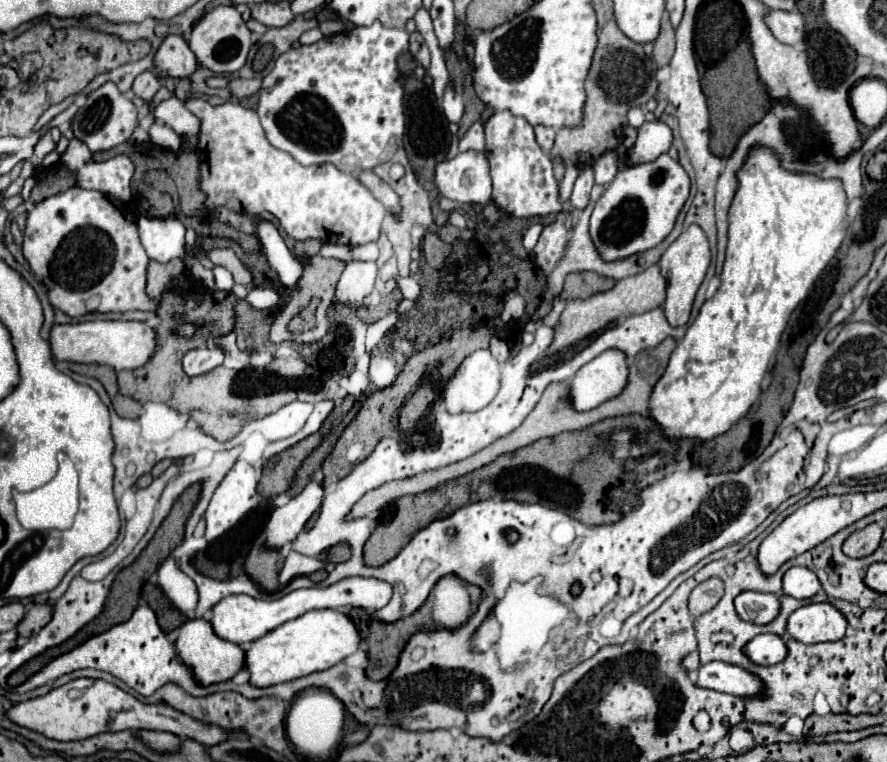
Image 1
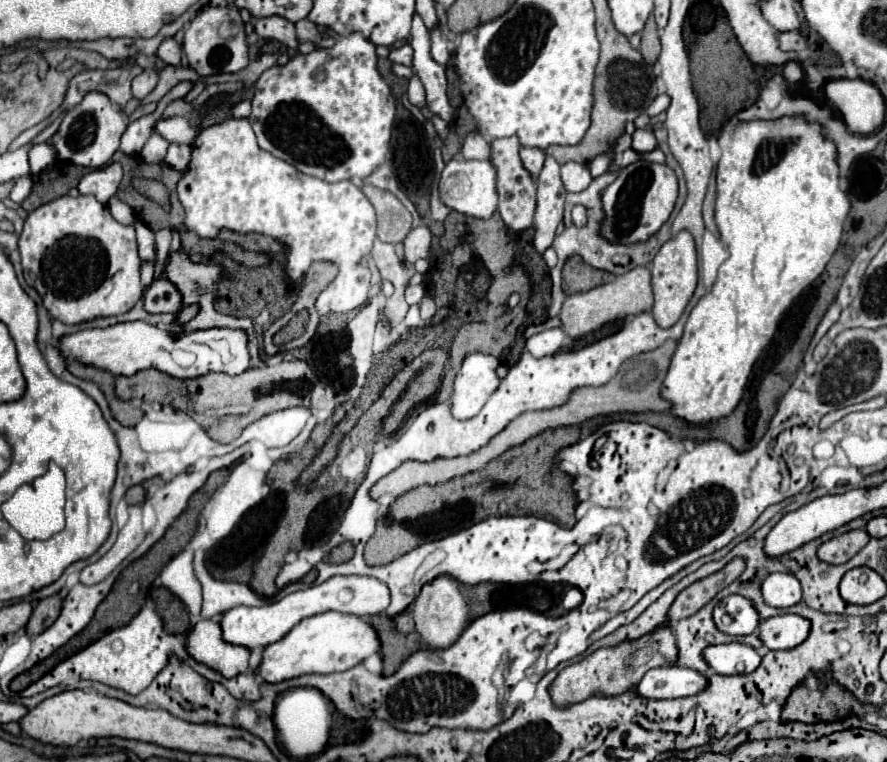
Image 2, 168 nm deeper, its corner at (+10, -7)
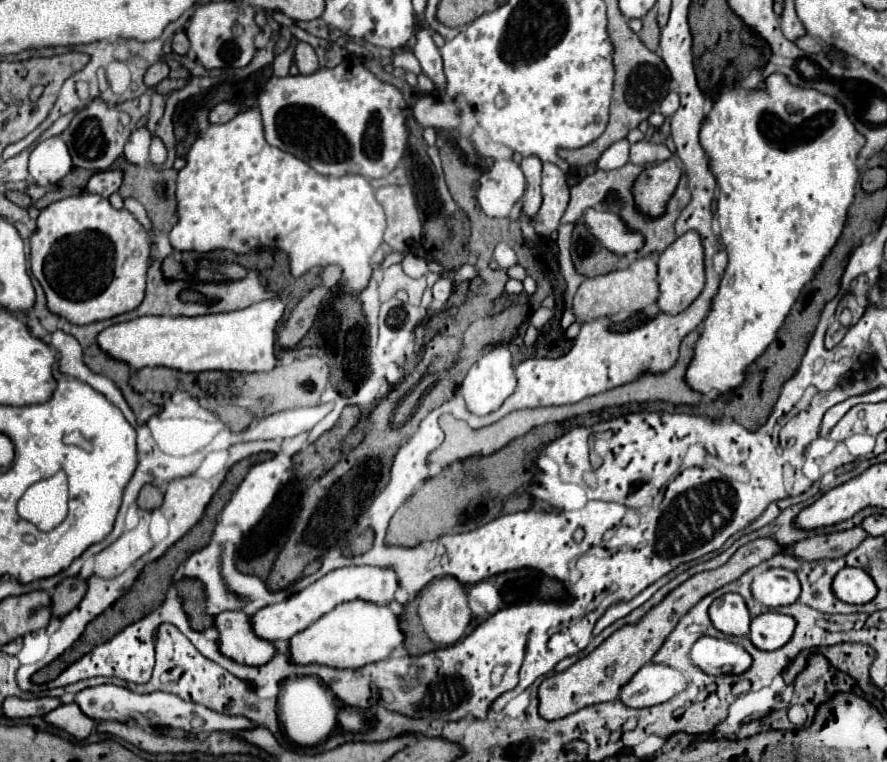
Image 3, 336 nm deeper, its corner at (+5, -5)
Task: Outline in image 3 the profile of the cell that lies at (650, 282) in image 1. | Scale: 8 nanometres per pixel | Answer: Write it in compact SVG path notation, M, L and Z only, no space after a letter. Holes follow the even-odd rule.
M637 258L627 268L615 270L603 276L585 278L579 286L575 300L573 300L573 314L577 322L587 322L589 318L611 316L621 310L641 310L659 298L659 284L657 284L657 264L651 258Z

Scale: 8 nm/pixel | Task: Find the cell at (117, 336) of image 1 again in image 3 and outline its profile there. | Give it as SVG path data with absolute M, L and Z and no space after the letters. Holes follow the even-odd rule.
M263 300L259 304L253 304L251 308L241 308L239 312L219 312L211 316L141 316L123 324L115 324L107 330L103 330L97 336L99 346L113 358L131 364L131 368L139 370L145 366L165 366L175 368L181 372L205 372L205 370L235 370L235 372L263 372L277 366L277 332L275 326L281 322L281 316L285 312L285 304L275 300Z

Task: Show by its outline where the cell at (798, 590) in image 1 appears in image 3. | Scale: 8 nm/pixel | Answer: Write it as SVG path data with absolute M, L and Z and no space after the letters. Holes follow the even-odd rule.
M787 568L765 570L759 576L755 576L755 580L751 582L753 598L767 608L789 606L797 602L799 592L801 592L801 584L795 572Z

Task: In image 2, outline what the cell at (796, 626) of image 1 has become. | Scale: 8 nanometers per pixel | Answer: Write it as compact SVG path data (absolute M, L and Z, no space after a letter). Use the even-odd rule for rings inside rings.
M780 614L760 624L760 640L770 650L790 650L800 646L810 634L810 620L798 614Z

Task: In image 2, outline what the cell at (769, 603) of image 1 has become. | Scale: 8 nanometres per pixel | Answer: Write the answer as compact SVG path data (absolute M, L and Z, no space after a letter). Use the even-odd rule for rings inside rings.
M732 594L714 608L714 624L724 634L752 634L760 626L760 614L748 598Z

